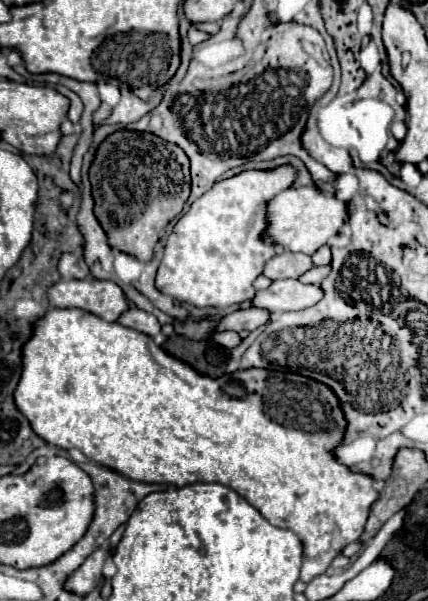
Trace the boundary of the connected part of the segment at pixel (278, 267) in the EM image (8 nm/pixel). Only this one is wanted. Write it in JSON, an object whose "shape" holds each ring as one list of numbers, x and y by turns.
{"shape":[[281,251,269,263,265,265,263,275,269,279,299,279,305,271,313,269,313,261,305,253,291,253,291,251]]}

